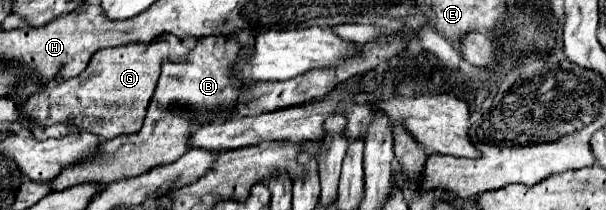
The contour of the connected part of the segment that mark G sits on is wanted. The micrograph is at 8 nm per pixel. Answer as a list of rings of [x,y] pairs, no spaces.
[[[164,34],[150,44],[134,42],[116,48],[102,48],[96,52],[84,72],[70,80],[60,80],[46,90],[32,94],[22,106],[22,116],[42,126],[58,122],[74,124],[78,130],[98,134],[102,140],[110,140],[120,134],[132,134],[142,128],[148,102],[156,90],[160,68],[164,60],[188,60],[190,48],[178,36]]]

